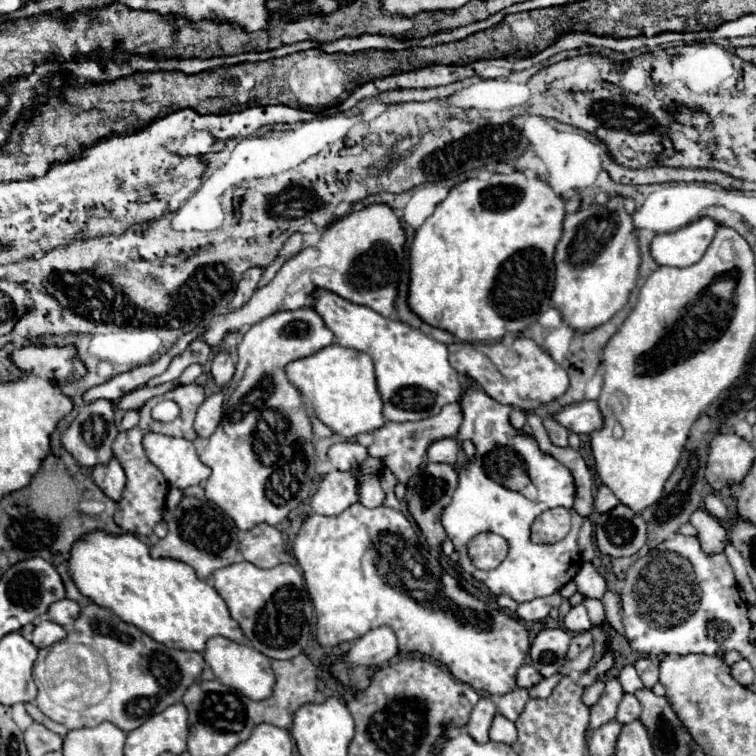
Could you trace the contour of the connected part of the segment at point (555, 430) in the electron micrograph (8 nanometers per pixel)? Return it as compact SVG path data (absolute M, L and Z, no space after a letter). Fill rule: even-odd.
M552 415L548 419L544 419L544 427L548 429L548 435L550 435L552 445L568 447L568 431L566 429L560 429L560 425L556 425L556 421L552 421Z

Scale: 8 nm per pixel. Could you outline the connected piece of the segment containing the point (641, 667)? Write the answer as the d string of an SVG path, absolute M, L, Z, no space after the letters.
M638 659L634 663L634 667L636 667L640 679L644 681L644 685L648 689L652 689L652 685L658 681L658 663L652 659Z

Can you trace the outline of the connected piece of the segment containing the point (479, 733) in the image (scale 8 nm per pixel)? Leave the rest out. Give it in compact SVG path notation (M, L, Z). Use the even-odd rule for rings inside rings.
M482 697L474 705L470 721L466 723L466 729L474 737L474 741L480 741L480 743L488 741L488 729L490 729L494 715L496 715L496 705L492 703L490 697Z

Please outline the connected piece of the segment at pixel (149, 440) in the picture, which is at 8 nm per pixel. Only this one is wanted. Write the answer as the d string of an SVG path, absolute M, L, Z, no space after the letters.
M148 431L142 439L146 457L156 465L172 487L186 489L208 479L210 469L198 459L196 447L188 439L168 437Z

